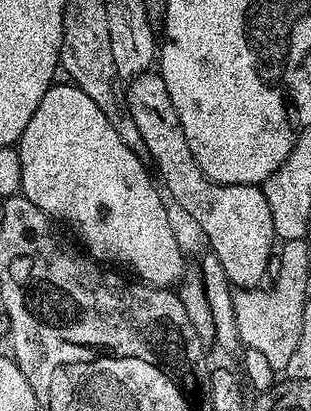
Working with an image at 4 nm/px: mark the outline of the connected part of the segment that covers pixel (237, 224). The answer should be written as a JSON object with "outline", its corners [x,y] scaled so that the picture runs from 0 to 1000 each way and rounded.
{"outline":[[[505,173],[434,185],[408,214],[418,217],[399,224],[405,260],[424,277],[424,297],[437,297],[437,316],[450,316],[450,336],[463,336],[463,355],[476,355],[489,399],[508,406],[514,438],[521,426],[527,457],[534,445],[540,477],[547,465],[543,484],[559,484],[650,552],[653,569],[675,582],[672,611],[707,628],[707,647],[720,647],[743,693],[762,703],[833,698],[855,672],[855,650],[865,642],[871,650],[868,611],[881,594],[887,603],[875,511],[862,511],[862,482],[849,482],[839,455],[701,448],[650,421],[630,384],[617,384],[617,365],[605,365],[579,287],[566,287],[566,258],[540,238],[540,209],[527,209],[527,190]]]}

